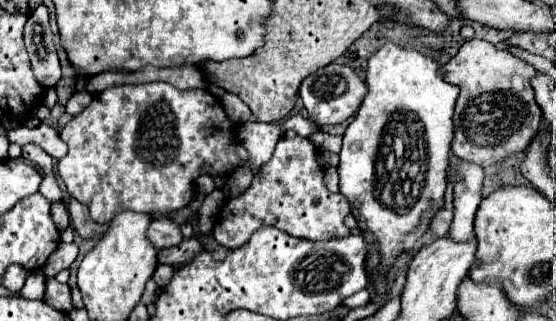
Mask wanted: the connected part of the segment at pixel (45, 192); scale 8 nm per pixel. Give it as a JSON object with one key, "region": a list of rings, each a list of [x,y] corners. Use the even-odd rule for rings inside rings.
{"region":[[[46,174],[42,184],[40,184],[40,194],[50,200],[50,202],[60,202],[62,200],[62,190],[58,186],[58,180],[54,178],[54,174]]]}

